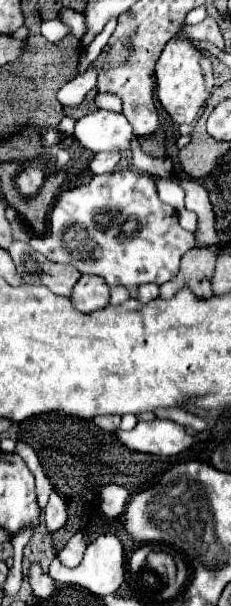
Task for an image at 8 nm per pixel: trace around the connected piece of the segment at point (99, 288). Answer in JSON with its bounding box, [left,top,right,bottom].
[69,276,109,314]

